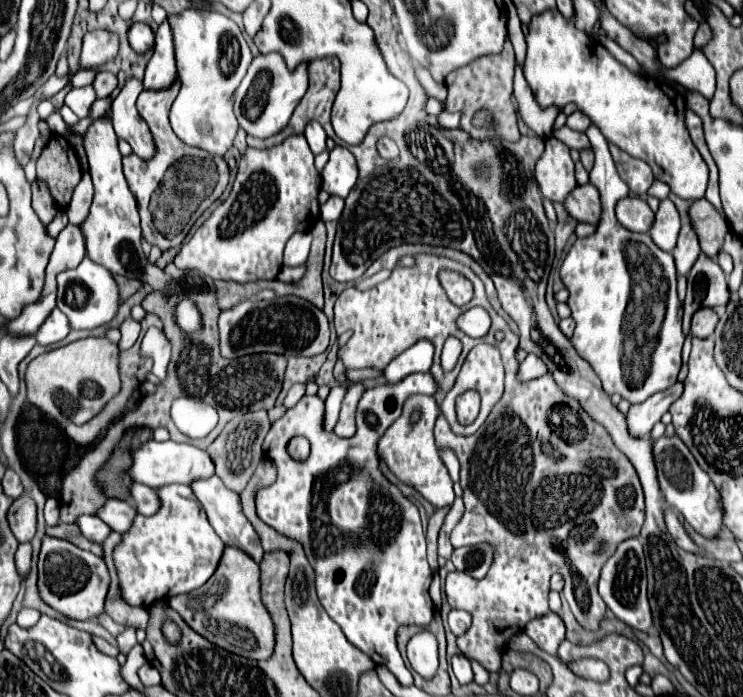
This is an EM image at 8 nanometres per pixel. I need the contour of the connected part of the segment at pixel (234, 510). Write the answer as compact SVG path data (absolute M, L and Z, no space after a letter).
M210 477L210 479L202 479L202 481L194 481L190 485L202 505L202 509L208 515L210 525L214 527L216 535L226 543L232 545L244 553L248 553L254 561L262 561L264 557L264 549L260 547L260 537L256 535L256 529L252 527L252 523L248 523L246 515L240 511L240 495L236 495L236 491L228 491L228 487L224 487L224 483L220 483L220 477Z

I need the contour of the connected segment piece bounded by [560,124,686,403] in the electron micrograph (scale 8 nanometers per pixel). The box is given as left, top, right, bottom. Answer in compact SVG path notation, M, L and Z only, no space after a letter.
M591 124L586 130L594 149L590 183L602 197L602 217L592 237L576 239L568 251L560 277L570 291L568 305L576 321L570 341L602 379L606 393L620 393L630 403L640 403L652 393L678 381L682 367L682 303L676 289L676 265L670 253L660 251L646 233L632 233L616 219L616 203L630 195L620 179L608 142Z

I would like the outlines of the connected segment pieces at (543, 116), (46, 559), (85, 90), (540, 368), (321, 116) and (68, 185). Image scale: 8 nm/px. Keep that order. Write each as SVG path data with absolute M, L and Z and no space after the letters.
M516 67L516 75L514 75L514 97L518 101L518 113L522 117L522 121L542 139L548 139L552 135L552 127L554 121L560 113L558 107L540 107L536 103L536 97L532 95L532 89L528 87L522 69Z
M46 535L42 539L42 551L38 557L38 587L42 599L50 607L70 619L88 621L104 613L110 573L102 557L96 557L94 553L88 553L64 539L54 539Z
M92 85L88 87L80 87L80 89L72 89L68 95L66 95L66 105L80 117L90 117L90 109L92 109L92 103L96 101L96 91Z
M528 355L528 359L520 363L520 373L518 373L518 377L520 377L522 381L528 381L528 379L542 377L544 373L548 373L548 367L544 367L544 361L542 361L538 355Z
M326 57L326 59L310 61L310 63L308 63L308 77L310 77L310 87L308 87L308 91L306 91L306 95L302 97L302 101L298 103L298 107L296 107L296 111L294 111L294 115L292 115L292 119L290 119L290 123L286 125L286 129L282 129L282 131L280 131L278 135L274 135L272 139L264 139L264 141L254 139L254 137L248 137L248 147L252 147L252 149L270 149L272 145L282 143L288 135L304 133L306 123L310 123L310 121L318 121L318 123L326 129L328 137L336 141L336 145L340 145L340 143L342 143L342 139L334 133L332 123L330 123L332 103L334 103L334 97L336 97L336 93L338 93L338 83L340 83L340 61L338 61L336 57Z
M54 135L44 147L38 163L36 163L38 179L48 185L50 195L54 197L60 209L66 209L74 187L82 179L80 159L76 159L74 147L62 137Z

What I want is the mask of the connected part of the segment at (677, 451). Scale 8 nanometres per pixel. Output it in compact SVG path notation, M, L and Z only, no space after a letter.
M680 437L656 439L654 457L658 467L660 489L668 505L674 505L684 515L684 519L694 527L696 533L700 533L706 539L716 539L724 527L724 505L720 503L720 491L716 491L712 479L708 479L708 473L700 469L684 441L680 441Z

